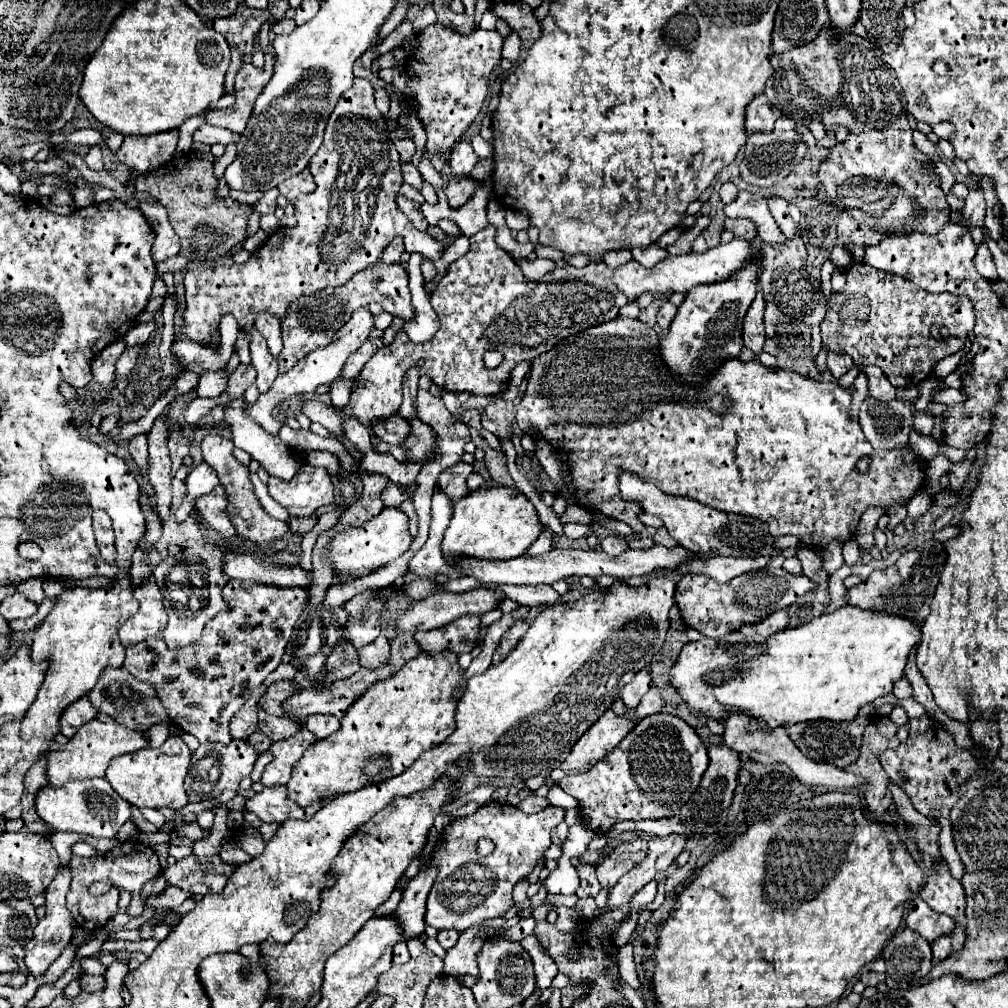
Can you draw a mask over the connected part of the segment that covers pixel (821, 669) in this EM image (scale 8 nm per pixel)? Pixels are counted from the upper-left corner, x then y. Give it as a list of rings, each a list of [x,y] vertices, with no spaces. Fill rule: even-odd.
[[[846,604],[830,614],[810,620],[808,624],[784,628],[770,638],[742,636],[732,632],[718,642],[712,638],[690,642],[682,648],[680,658],[672,668],[672,684],[690,710],[716,720],[722,720],[726,708],[750,714],[754,718],[764,718],[770,728],[784,726],[786,722],[796,724],[808,720],[850,722],[858,716],[864,704],[888,696],[896,680],[904,678],[904,666],[918,642],[920,624],[914,620],[888,612],[860,610]]]

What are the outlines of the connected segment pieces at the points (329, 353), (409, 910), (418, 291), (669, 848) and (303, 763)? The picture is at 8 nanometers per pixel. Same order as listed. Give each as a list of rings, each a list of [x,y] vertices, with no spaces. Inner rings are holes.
[[[358,308],[358,310],[352,314],[352,318],[336,332],[336,338],[332,340],[332,344],[328,344],[326,348],[316,348],[316,350],[312,350],[312,352],[310,352],[308,356],[304,356],[304,360],[300,360],[292,370],[288,370],[286,374],[280,374],[280,376],[274,380],[272,388],[270,388],[268,392],[260,394],[254,404],[244,402],[244,412],[248,412],[248,416],[252,416],[252,420],[256,420],[256,424],[260,424],[268,434],[278,436],[278,430],[280,430],[282,424],[278,424],[278,420],[272,418],[272,410],[274,410],[278,404],[282,404],[282,402],[286,402],[286,400],[290,400],[290,398],[294,398],[294,396],[314,394],[318,386],[328,384],[328,382],[332,382],[334,378],[338,378],[338,376],[342,374],[342,368],[344,368],[346,360],[360,348],[360,344],[368,338],[368,334],[370,334],[372,328],[374,328],[372,312],[370,312],[368,308]]]
[[[436,866],[422,868],[406,886],[402,900],[396,908],[396,918],[402,922],[404,938],[408,940],[410,936],[421,936],[426,928],[424,912],[426,912],[426,901],[428,892],[436,880]]]
[[[418,252],[410,254],[408,260],[408,276],[410,276],[410,292],[412,292],[412,306],[414,306],[414,318],[404,324],[404,332],[414,344],[424,344],[434,338],[434,334],[440,328],[440,320],[436,312],[430,306],[430,296],[424,290],[424,278],[422,278],[422,256]]]
[[[680,834],[664,836],[664,838],[650,838],[648,840],[648,856],[640,864],[636,864],[624,878],[620,878],[614,888],[610,888],[608,908],[612,908],[612,910],[620,908],[644,884],[648,884],[662,870],[666,870],[672,864],[672,860],[676,860],[678,854],[684,850],[688,838],[690,836],[680,836]]]
[[[420,652],[416,658],[408,660],[400,672],[390,676],[388,680],[372,684],[352,708],[342,718],[342,728],[324,738],[318,740],[312,748],[308,748],[300,760],[300,764],[294,766],[292,778],[286,784],[288,786],[288,798],[294,800],[300,806],[308,806],[312,802],[318,802],[332,794],[342,792],[356,792],[360,788],[380,784],[388,778],[394,778],[402,774],[406,768],[412,766],[412,762],[426,750],[432,750],[434,746],[442,744],[452,732],[456,730],[456,704],[462,698],[462,692],[466,688],[464,670],[458,666],[458,654],[456,652],[440,652],[440,654],[428,654]]]

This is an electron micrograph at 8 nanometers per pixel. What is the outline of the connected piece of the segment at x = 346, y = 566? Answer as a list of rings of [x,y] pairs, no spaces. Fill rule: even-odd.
[[[384,508],[374,520],[366,522],[360,528],[350,528],[342,534],[336,534],[330,542],[330,560],[334,564],[334,570],[342,572],[342,580],[338,582],[350,582],[350,578],[362,578],[388,562],[404,556],[414,542],[414,536],[410,534],[410,520],[408,516],[398,508]]]

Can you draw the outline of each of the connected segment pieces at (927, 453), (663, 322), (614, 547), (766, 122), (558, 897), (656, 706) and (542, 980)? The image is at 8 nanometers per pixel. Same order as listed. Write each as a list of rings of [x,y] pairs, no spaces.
[[[912,428],[912,436],[908,440],[908,446],[912,450],[916,450],[920,454],[920,458],[924,458],[924,460],[932,460],[940,450],[938,438],[934,438],[932,434],[920,434],[916,428]]]
[[[666,302],[666,304],[664,304],[660,310],[658,310],[658,314],[656,314],[658,328],[660,328],[662,332],[666,332],[674,316],[676,316],[676,306],[674,306],[674,304],[670,304],[670,302]]]
[[[610,534],[610,536],[606,536],[604,540],[602,540],[602,544],[600,544],[600,548],[606,552],[606,554],[622,554],[624,550],[628,550],[630,546],[628,546],[628,542],[626,542],[626,538],[624,536],[618,536],[618,534]]]
[[[760,94],[746,106],[746,132],[772,132],[774,122],[780,116],[782,112],[774,108],[764,94]]]
[[[548,894],[546,902],[552,904],[552,906],[570,906],[570,908],[574,908],[574,906],[578,904],[578,896],[576,896],[576,894],[572,894],[572,896],[564,896],[564,894]]]
[[[654,686],[650,688],[650,692],[644,694],[644,698],[640,700],[638,708],[636,708],[636,718],[642,720],[654,712],[660,712],[664,708],[664,700],[662,700],[662,688]]]
[[[530,934],[526,936],[522,942],[522,948],[530,954],[532,962],[534,962],[534,972],[536,972],[536,988],[544,990],[550,986],[552,978],[558,974],[558,968],[556,968],[556,962],[552,960],[552,956],[538,944],[536,936]]]

